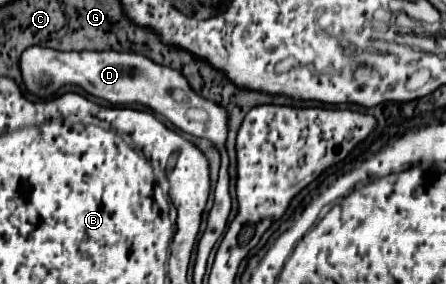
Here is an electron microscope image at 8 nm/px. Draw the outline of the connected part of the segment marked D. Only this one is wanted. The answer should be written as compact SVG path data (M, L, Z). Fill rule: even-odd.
M28 47L20 57L24 87L40 99L50 97L62 85L80 85L86 93L100 97L112 105L142 103L152 111L170 119L180 131L194 137L210 139L224 155L228 137L228 111L214 101L202 99L186 81L186 77L170 67L158 65L138 53L120 51L52 51L46 47Z

